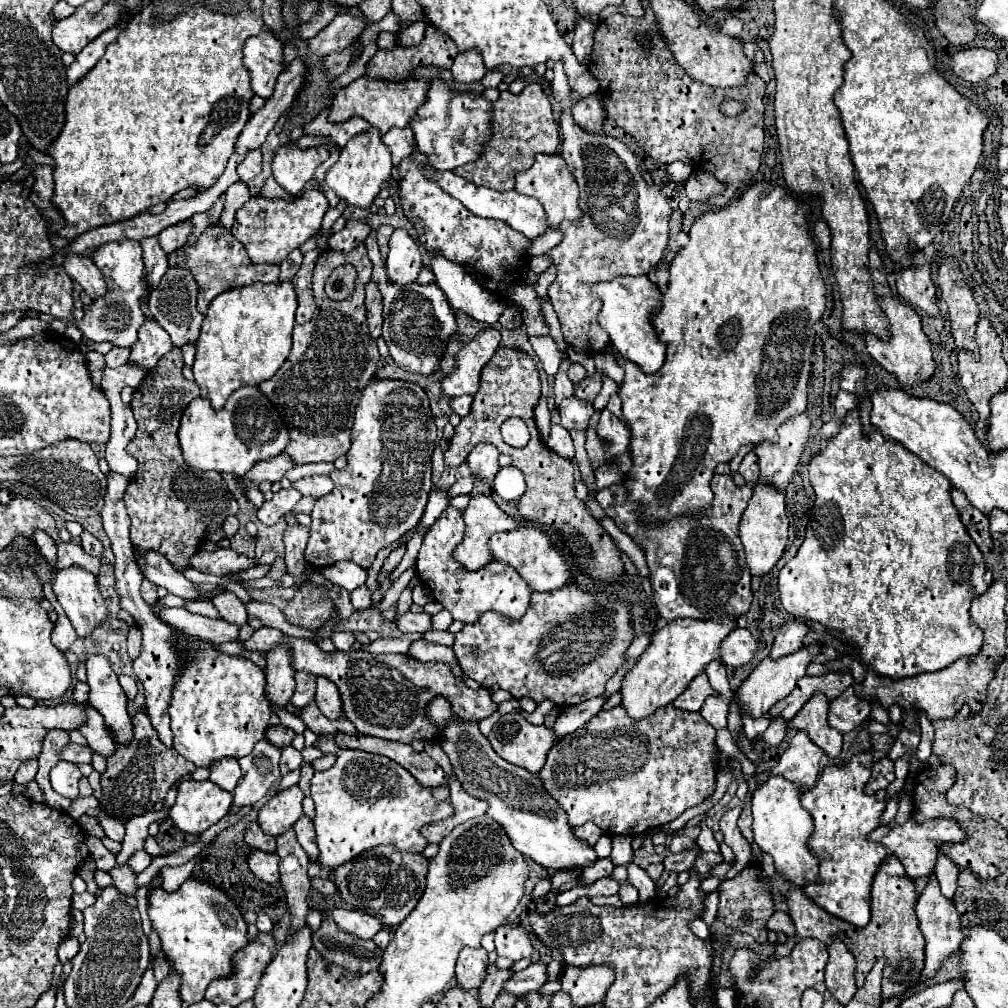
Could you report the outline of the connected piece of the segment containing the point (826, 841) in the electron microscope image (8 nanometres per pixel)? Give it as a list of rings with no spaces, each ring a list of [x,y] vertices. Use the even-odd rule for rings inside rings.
[[[865,752],[853,756],[843,768],[827,766],[817,784],[801,794],[801,804],[811,812],[815,824],[807,844],[819,858],[819,882],[805,884],[803,894],[831,916],[841,918],[857,928],[863,928],[869,922],[871,884],[887,856],[887,850],[881,844],[867,840],[867,834],[877,828],[879,816],[885,810],[885,802],[863,794],[863,786],[871,776],[871,764],[873,756],[871,752]]]

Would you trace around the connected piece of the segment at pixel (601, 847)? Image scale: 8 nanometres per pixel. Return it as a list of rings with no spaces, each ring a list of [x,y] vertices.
[[[603,834],[593,848],[595,848],[595,852],[597,852],[597,858],[607,858],[609,852],[611,852],[611,838],[609,838],[607,834]]]

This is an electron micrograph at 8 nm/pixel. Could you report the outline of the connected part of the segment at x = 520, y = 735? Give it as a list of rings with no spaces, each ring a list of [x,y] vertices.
[[[505,714],[493,724],[489,742],[503,760],[537,774],[553,746],[553,732],[527,722],[519,714]]]

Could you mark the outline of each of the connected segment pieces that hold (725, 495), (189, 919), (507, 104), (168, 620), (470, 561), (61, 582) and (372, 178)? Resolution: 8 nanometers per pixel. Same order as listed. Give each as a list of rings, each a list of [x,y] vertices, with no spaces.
[[[717,474],[711,480],[711,488],[713,488],[713,506],[709,510],[703,512],[703,516],[697,518],[675,518],[663,526],[639,526],[637,518],[639,518],[639,506],[631,504],[625,500],[625,486],[623,484],[613,484],[609,488],[603,488],[597,494],[597,502],[601,504],[601,508],[615,520],[615,524],[627,532],[637,544],[643,546],[645,558],[647,558],[647,566],[651,572],[651,586],[653,586],[653,602],[657,606],[659,616],[665,622],[677,620],[677,618],[697,618],[697,620],[713,620],[713,618],[739,618],[743,614],[747,614],[749,604],[753,600],[751,594],[751,574],[747,570],[745,564],[745,552],[743,552],[743,544],[739,540],[739,520],[743,510],[747,508],[747,502],[751,500],[753,490],[749,486],[737,486],[733,482],[731,476],[725,474]]]
[[[161,874],[151,880],[149,890],[149,920],[161,938],[161,950],[173,972],[181,978],[181,1000],[195,1004],[203,1000],[211,980],[231,972],[233,954],[247,944],[247,924],[241,910],[215,884],[197,876],[187,878],[179,890],[167,892],[161,886]]]
[[[531,82],[517,96],[513,96],[509,90],[501,92],[499,100],[493,104],[489,142],[483,146],[483,152],[475,162],[459,166],[453,172],[467,178],[475,186],[505,192],[513,190],[517,172],[525,172],[527,168],[531,168],[535,154],[555,154],[559,146],[559,124],[553,118],[553,108],[545,94],[545,88],[541,82]]]
[[[159,600],[153,602],[153,612],[169,626],[181,630],[187,636],[197,636],[203,640],[211,640],[215,644],[221,642],[233,642],[237,640],[239,628],[235,624],[229,624],[225,620],[213,620],[201,614],[193,614],[187,608],[163,608],[159,610]]]
[[[471,496],[471,502],[463,512],[463,520],[465,536],[455,548],[453,560],[463,564],[467,570],[479,570],[491,562],[487,546],[491,534],[515,530],[519,526],[487,496]]]
[[[75,566],[59,570],[53,590],[79,638],[91,636],[109,618],[109,608],[101,596],[97,578],[87,570]]]
[[[371,128],[365,134],[375,134],[375,148],[361,138],[349,140],[347,146],[341,148],[341,156],[337,164],[331,166],[325,176],[325,186],[329,186],[339,196],[339,200],[347,202],[349,206],[359,206],[359,208],[369,208],[373,204],[373,200],[377,198],[381,190],[381,184],[387,180],[393,168],[391,154],[387,152],[387,146],[381,142],[381,132],[377,128]]]

